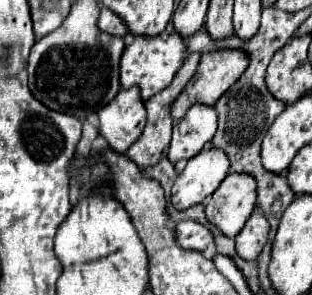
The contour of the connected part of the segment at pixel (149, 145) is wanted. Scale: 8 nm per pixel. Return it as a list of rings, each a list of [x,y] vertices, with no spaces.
[[[189,53],[187,59],[185,59],[185,63],[183,63],[183,67],[181,67],[179,73],[175,75],[173,83],[171,83],[169,87],[165,87],[159,95],[153,95],[153,97],[145,103],[145,107],[147,107],[147,125],[145,125],[145,129],[143,129],[143,135],[141,135],[141,137],[129,147],[129,151],[127,151],[129,157],[131,157],[139,167],[147,167],[147,165],[157,163],[157,161],[163,157],[163,153],[167,151],[169,141],[171,141],[171,129],[173,129],[171,103],[179,97],[179,93],[183,91],[183,87],[187,85],[187,81],[195,75],[195,71],[197,71],[197,67],[199,67],[199,59],[201,59],[201,53]]]

